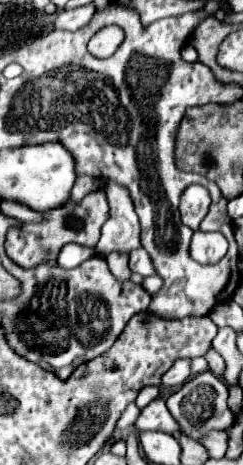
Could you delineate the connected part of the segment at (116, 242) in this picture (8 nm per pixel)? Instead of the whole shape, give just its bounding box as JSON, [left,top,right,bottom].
[95,182,139,256]

